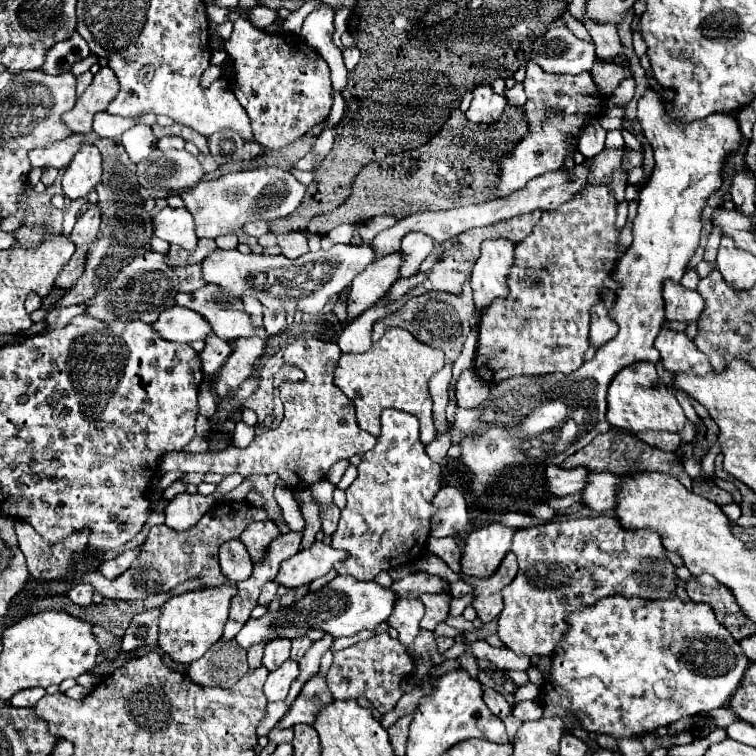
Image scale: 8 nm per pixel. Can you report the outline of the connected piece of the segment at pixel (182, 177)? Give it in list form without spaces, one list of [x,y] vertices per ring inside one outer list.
[[[154,148],[148,158],[136,166],[138,184],[142,188],[192,188],[202,180],[204,172],[198,160],[186,150],[158,150]]]

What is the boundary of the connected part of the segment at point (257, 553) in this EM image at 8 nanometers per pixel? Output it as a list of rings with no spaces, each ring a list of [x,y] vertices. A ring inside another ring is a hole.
[[[266,520],[266,522],[254,522],[254,524],[250,524],[244,532],[242,532],[242,536],[240,536],[240,542],[248,548],[248,552],[250,552],[250,558],[252,558],[252,562],[256,564],[256,562],[264,562],[266,560],[266,550],[268,550],[268,546],[270,546],[270,542],[274,540],[274,538],[278,538],[280,536],[280,530],[278,530],[278,526],[272,522],[272,520]]]

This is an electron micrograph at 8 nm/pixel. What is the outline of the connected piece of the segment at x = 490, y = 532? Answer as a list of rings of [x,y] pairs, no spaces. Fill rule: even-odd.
[[[490,524],[486,528],[474,530],[466,534],[462,560],[460,560],[460,574],[486,578],[492,576],[504,554],[510,550],[514,530],[502,524]]]

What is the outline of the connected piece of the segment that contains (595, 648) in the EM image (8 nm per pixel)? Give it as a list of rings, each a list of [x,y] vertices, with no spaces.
[[[606,596],[602,600],[598,600],[592,606],[582,606],[580,610],[576,610],[574,614],[566,616],[568,622],[568,630],[564,632],[562,640],[558,642],[550,664],[550,670],[544,674],[544,686],[542,686],[542,710],[544,716],[560,716],[564,720],[564,730],[570,732],[574,730],[576,722],[572,718],[578,720],[578,724],[594,734],[606,734],[612,736],[616,740],[620,738],[630,738],[630,736],[640,736],[646,732],[654,732],[660,726],[670,726],[678,720],[696,716],[696,714],[704,714],[710,712],[714,708],[722,708],[726,706],[726,702],[730,700],[730,696],[734,694],[734,690],[740,686],[742,676],[748,668],[748,658],[742,654],[742,648],[738,642],[734,642],[734,638],[730,638],[730,632],[722,628],[722,624],[718,624],[712,608],[706,602],[694,602],[694,600],[680,600],[678,596],[670,596],[670,598],[658,598],[658,600],[650,600],[650,598],[626,598],[626,596]]]

